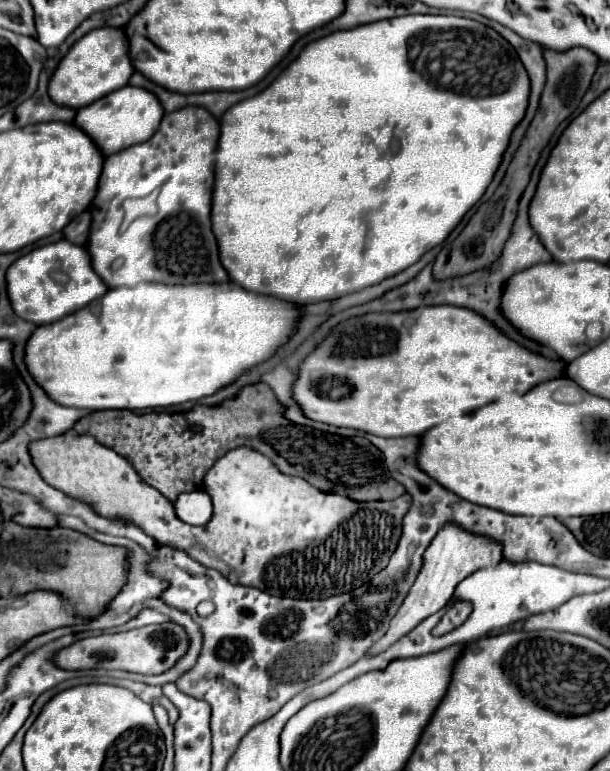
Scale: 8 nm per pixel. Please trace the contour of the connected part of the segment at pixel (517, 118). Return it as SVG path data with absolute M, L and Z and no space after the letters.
M403 16L379 20L353 30L339 30L309 42L261 94L231 106L219 120L221 134L217 140L213 166L215 184L211 198L211 224L223 268L241 288L293 304L333 300L373 286L405 270L427 250L441 244L461 222L465 212L483 196L497 166L501 164L501 156L509 144L509 134L525 116L527 98L529 78L523 64L517 60L515 50L493 28L487 28L475 20L459 16Z

